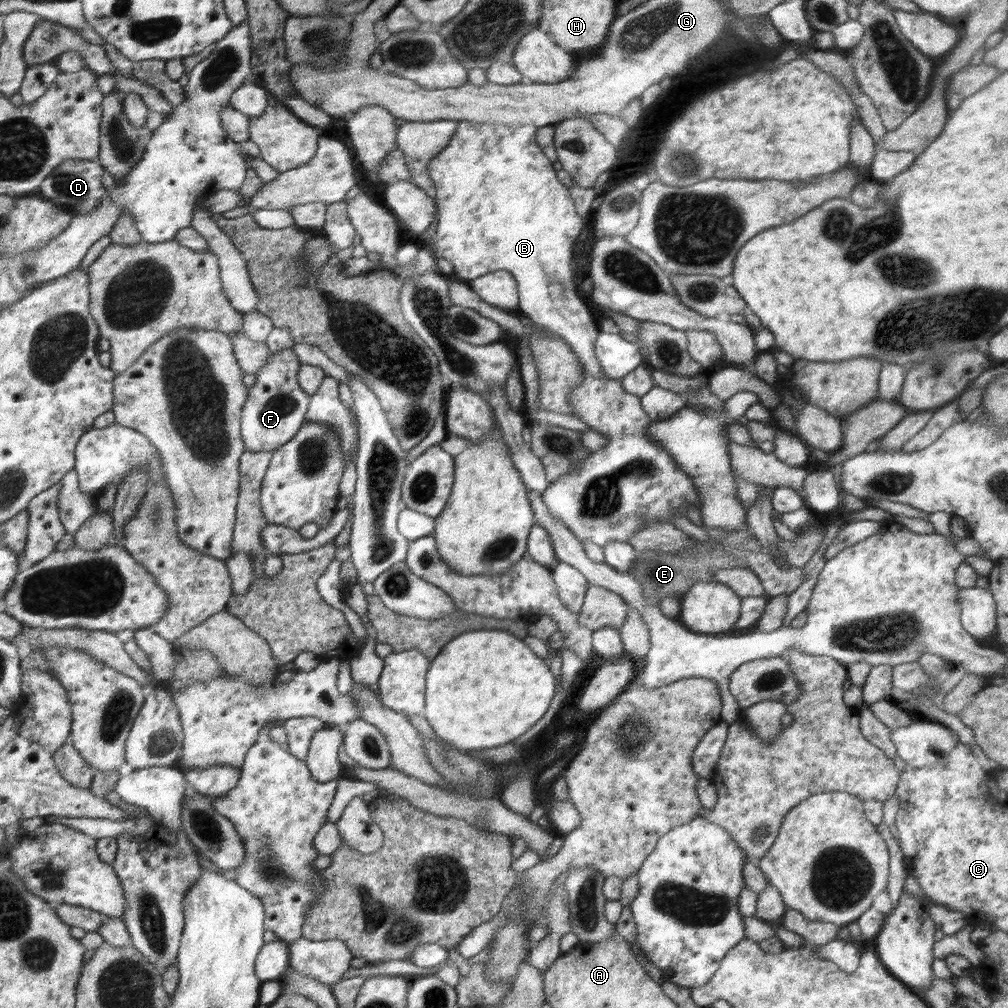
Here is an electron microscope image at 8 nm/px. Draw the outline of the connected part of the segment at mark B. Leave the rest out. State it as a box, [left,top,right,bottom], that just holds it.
[428,120,614,382]

